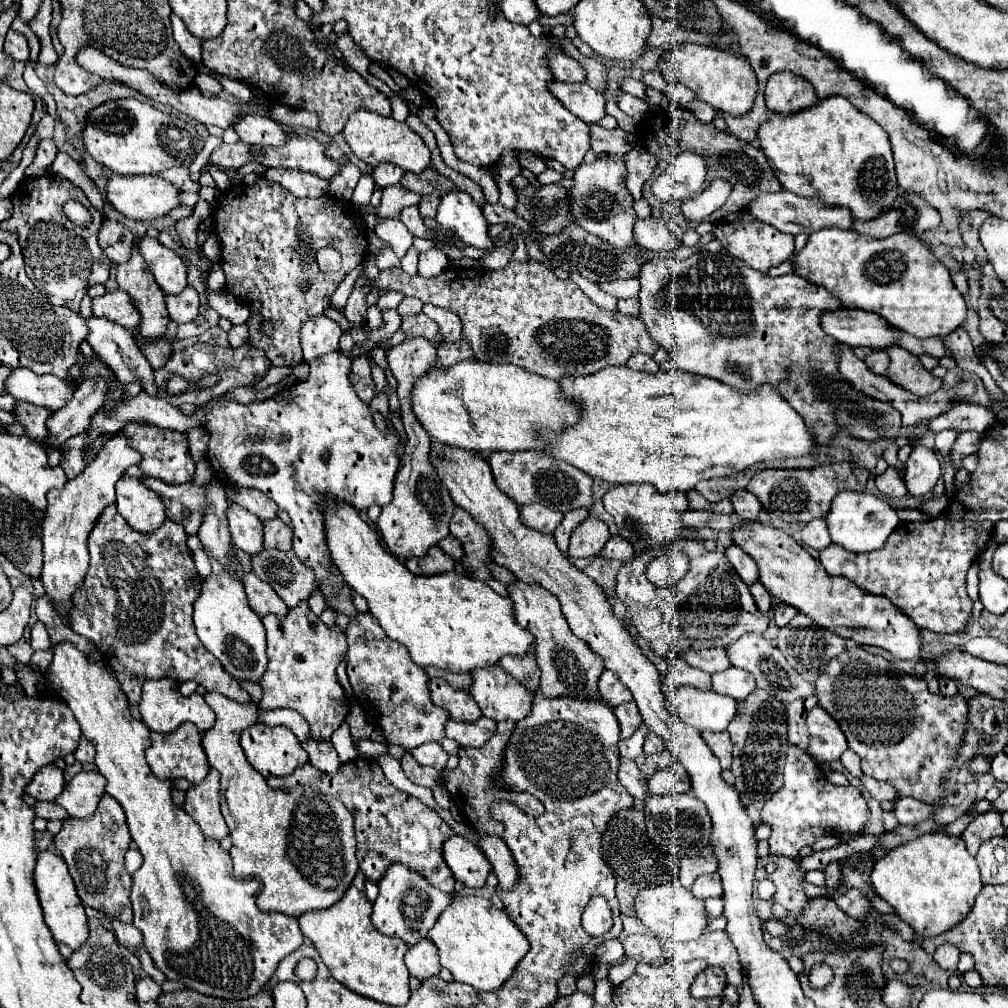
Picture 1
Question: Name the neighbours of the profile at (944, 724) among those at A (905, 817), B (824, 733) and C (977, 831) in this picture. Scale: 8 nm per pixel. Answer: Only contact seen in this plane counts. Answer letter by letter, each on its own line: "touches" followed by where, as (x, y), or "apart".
A: touches (915, 798)
B: touches (836, 722)
C: apart

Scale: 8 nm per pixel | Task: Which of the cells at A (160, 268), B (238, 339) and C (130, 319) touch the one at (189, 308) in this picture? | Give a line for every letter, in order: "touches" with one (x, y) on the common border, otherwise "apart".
A: touches (176, 294)
B: apart
C: apart

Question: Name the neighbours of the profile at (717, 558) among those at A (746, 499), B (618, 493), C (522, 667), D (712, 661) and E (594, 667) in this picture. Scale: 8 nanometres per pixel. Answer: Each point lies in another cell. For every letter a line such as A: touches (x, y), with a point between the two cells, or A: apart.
A: apart
B: touches (683, 537)
C: apart
D: touches (703, 649)
E: apart

